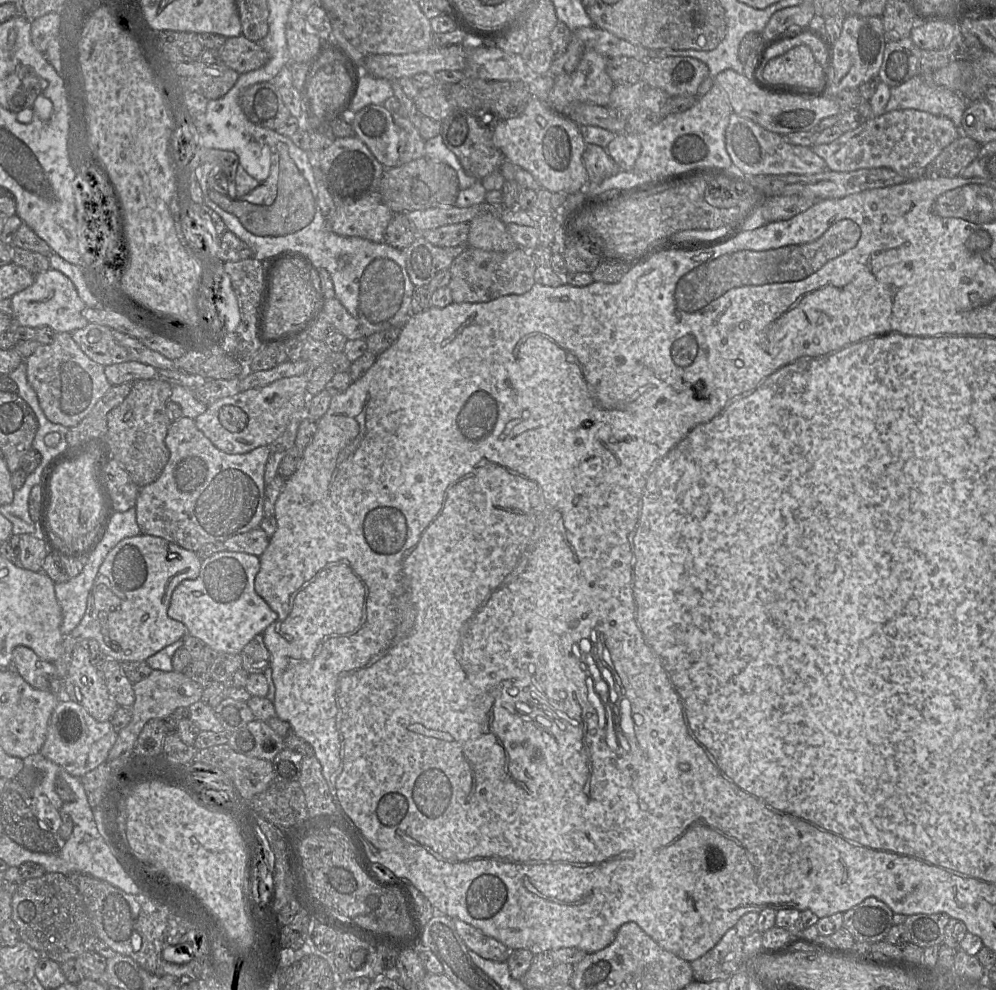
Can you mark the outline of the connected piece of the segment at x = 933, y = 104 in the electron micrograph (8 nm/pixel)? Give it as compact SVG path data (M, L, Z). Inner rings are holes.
M926 71L922 76L913 76L900 85L890 87L889 101L884 112L915 109L949 118L959 124L963 111L972 101L935 84L933 72Z

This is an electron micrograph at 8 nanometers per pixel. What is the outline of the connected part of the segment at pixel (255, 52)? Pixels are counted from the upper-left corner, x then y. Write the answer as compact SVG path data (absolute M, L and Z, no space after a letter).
M243 35L227 38L218 51L222 62L239 74L259 69L269 60L268 53L257 42Z

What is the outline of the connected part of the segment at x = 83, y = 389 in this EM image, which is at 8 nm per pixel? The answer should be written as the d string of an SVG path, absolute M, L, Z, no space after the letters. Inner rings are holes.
M56 333L55 340L51 344L40 344L24 362L27 369L27 380L38 397L44 415L50 422L67 428L79 424L112 386L105 375L105 366L90 359L73 340L71 333Z

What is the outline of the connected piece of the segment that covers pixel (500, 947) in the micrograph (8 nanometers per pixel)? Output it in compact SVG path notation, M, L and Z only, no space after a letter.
M453 919L453 924L468 949L484 959L506 962L510 950L504 944L459 919Z

